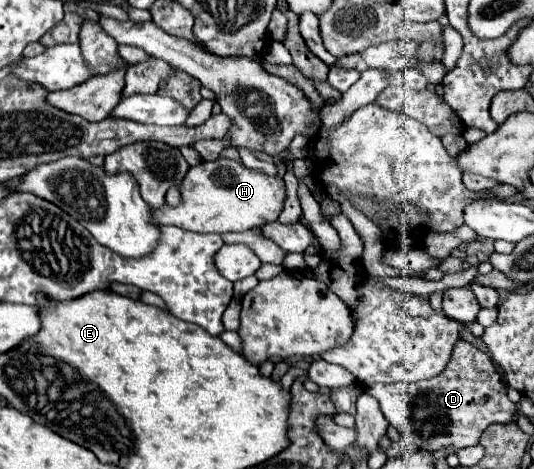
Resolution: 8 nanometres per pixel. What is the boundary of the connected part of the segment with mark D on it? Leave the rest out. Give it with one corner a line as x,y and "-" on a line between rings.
463,339
455,345
447,369
437,377
417,383
371,385
367,391
379,401
385,419
395,425
405,439
415,447
427,447
429,451
449,445
455,449
477,445
487,425
513,421
517,409
517,405
507,397
507,389
491,359

